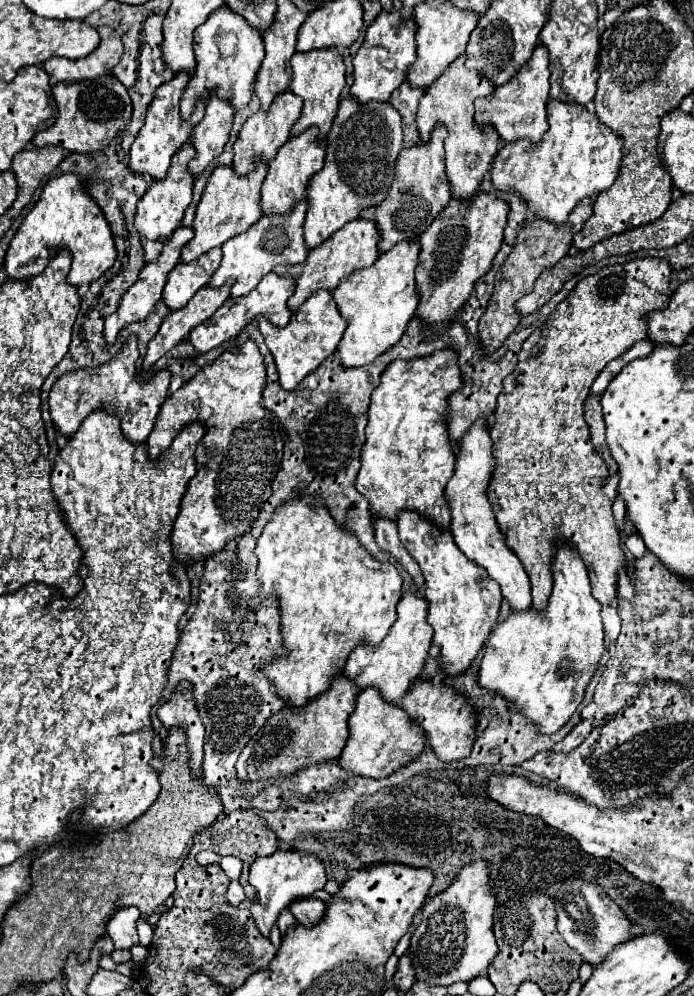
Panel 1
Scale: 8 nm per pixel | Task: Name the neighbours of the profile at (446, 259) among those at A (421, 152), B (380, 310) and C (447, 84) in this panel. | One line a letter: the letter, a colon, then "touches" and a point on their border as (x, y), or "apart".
A: touches (434, 218)
B: touches (414, 275)
C: touches (465, 199)

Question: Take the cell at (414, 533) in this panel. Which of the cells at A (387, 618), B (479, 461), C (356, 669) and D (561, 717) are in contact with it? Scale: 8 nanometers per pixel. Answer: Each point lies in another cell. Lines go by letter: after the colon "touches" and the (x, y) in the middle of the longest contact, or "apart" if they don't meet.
A: apart
B: touches (476, 563)
C: touches (427, 619)
D: touches (488, 636)

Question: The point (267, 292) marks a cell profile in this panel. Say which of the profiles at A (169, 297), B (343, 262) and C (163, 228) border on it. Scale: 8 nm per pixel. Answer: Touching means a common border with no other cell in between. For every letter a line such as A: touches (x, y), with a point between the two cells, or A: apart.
A: apart
B: touches (294, 288)
C: apart

